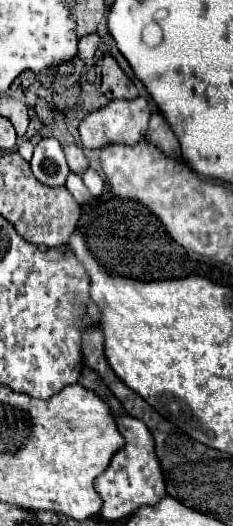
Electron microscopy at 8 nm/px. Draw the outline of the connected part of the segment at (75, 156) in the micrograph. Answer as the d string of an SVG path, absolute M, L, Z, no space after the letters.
M77 145L65 147L65 157L67 157L67 163L69 163L69 167L71 167L73 173L83 175L83 171L89 167L89 161L87 161L83 149L77 147Z

